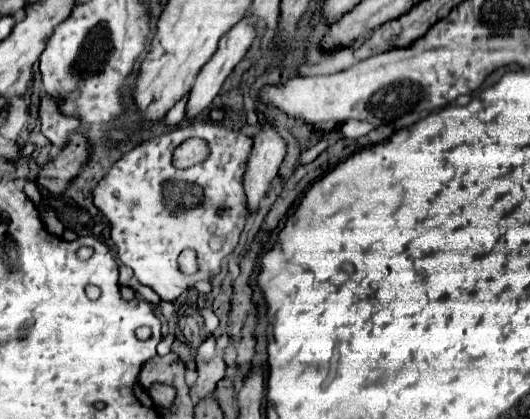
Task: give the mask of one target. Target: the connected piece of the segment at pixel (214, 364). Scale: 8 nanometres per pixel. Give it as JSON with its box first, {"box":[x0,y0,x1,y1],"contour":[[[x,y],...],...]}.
{"box":[192,336,224,398],"contour":[[[214,336],[206,338],[198,350],[196,350],[196,370],[198,378],[192,386],[192,392],[198,398],[206,398],[210,392],[214,392],[218,380],[224,378],[224,356],[220,350],[216,350],[216,340]]]}

